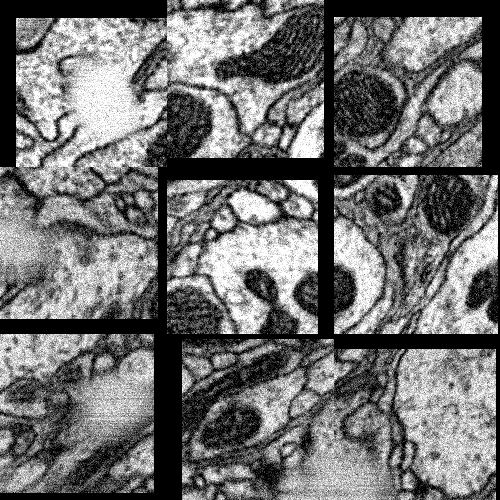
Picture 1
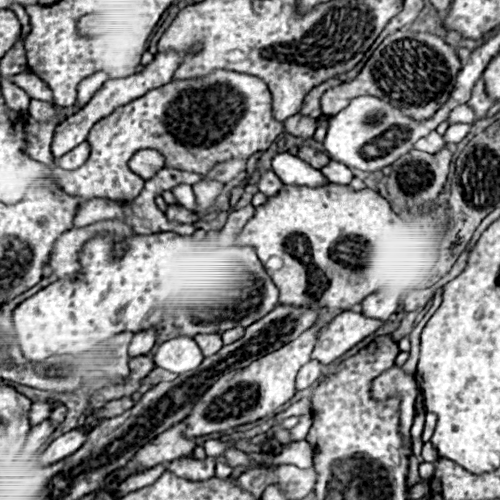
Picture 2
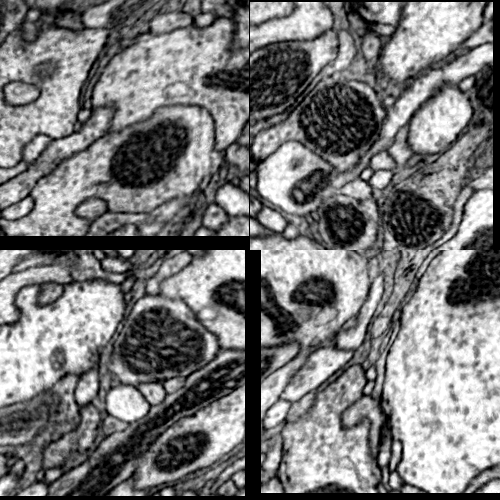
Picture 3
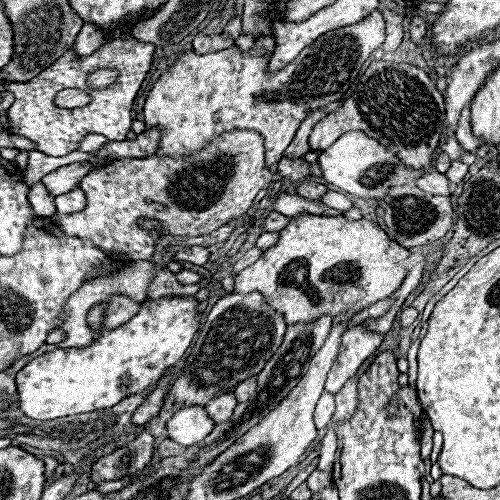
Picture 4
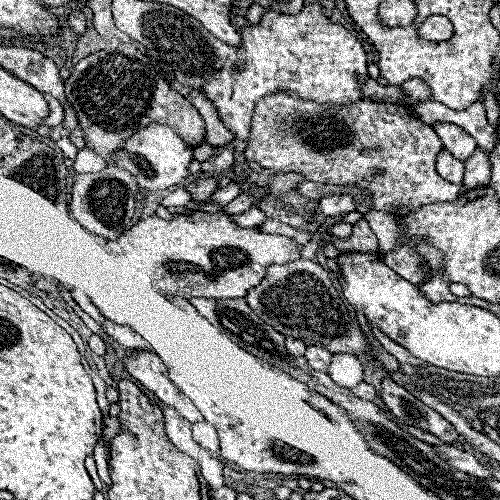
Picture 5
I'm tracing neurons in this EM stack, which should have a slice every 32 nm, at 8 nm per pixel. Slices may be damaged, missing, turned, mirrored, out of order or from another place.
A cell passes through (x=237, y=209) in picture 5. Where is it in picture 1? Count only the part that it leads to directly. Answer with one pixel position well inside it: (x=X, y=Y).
(x=224, y=220)

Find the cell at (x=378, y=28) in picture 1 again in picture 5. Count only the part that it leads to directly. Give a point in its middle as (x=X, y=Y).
(x=75, y=21)

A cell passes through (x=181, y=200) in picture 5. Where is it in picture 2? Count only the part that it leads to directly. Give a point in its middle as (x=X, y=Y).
(x=336, y=173)

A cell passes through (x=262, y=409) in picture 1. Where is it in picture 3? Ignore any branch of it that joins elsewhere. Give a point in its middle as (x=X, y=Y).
(x=195, y=443)

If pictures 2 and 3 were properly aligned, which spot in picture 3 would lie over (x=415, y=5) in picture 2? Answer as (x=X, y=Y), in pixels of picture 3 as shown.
(x=346, y=52)

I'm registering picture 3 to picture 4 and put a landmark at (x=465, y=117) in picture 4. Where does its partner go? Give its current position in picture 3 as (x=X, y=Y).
(x=401, y=133)

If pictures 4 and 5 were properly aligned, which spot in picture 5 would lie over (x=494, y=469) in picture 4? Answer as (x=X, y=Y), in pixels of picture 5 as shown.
(x=39, y=494)

